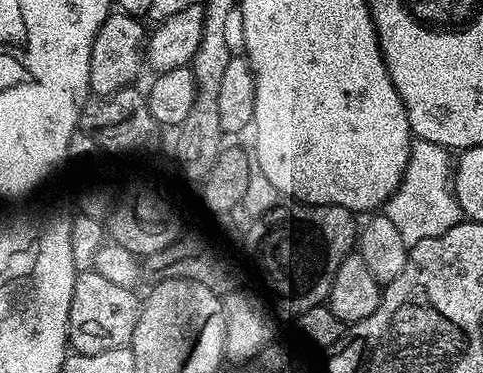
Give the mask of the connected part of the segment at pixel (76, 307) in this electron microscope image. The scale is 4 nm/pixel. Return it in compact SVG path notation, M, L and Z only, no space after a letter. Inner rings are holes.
M83 271L75 281L75 293L71 293L71 317L69 318L69 346L76 354L107 353L107 349L128 347L133 342L135 325L141 312L138 292L131 287L115 285L99 272Z

